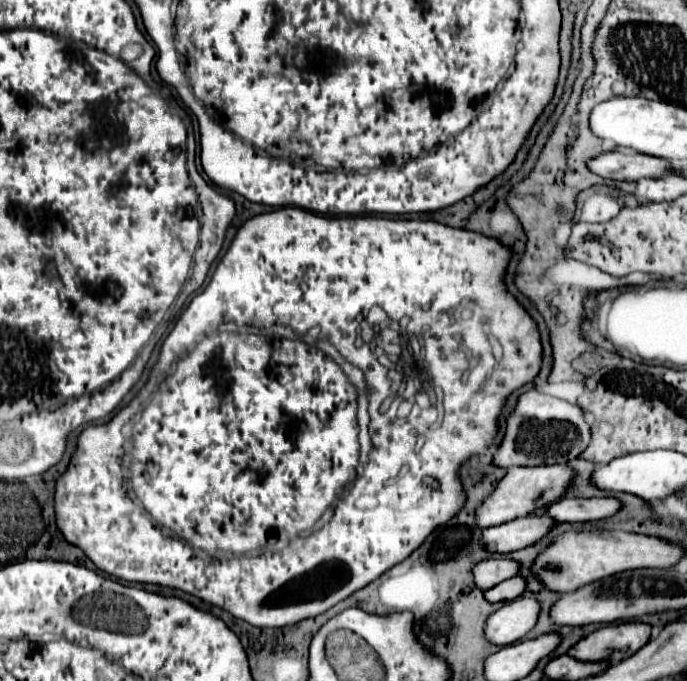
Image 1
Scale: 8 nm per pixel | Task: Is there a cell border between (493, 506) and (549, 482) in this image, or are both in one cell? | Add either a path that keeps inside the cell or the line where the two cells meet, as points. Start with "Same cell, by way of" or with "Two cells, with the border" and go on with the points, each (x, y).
Same cell, by way of (521, 497)

